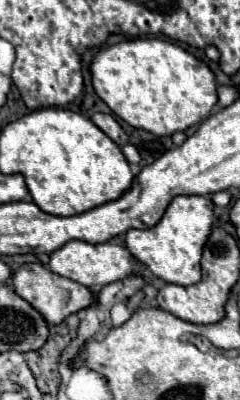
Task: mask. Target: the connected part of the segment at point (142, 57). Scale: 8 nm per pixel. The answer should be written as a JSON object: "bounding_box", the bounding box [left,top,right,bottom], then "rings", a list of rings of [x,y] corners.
{"bounding_box":[90,38,218,136],"rings":[[[136,38],[108,46],[96,54],[90,72],[96,94],[110,106],[110,110],[130,126],[148,130],[154,136],[172,136],[174,132],[184,132],[186,128],[208,118],[218,104],[218,82],[208,64],[168,40]]]}

